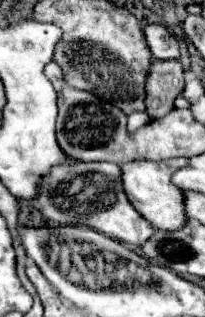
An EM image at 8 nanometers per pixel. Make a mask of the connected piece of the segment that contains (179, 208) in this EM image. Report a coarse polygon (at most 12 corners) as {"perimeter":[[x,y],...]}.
{"perimeter":[[188,158],[122,166],[132,206],[158,230],[186,224],[172,174]]}

